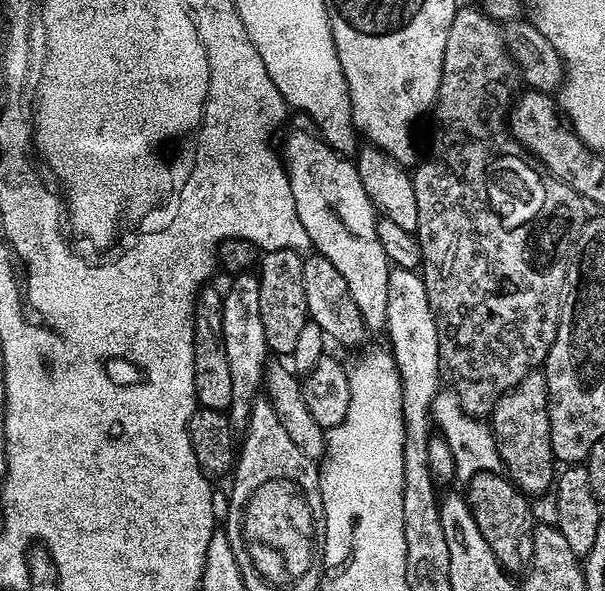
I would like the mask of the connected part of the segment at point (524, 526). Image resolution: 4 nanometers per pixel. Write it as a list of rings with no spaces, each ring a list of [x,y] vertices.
[[[480,471],[466,482],[464,497],[471,507],[478,528],[494,550],[505,571],[520,573],[532,559],[532,512],[529,499],[505,475],[497,472]]]

